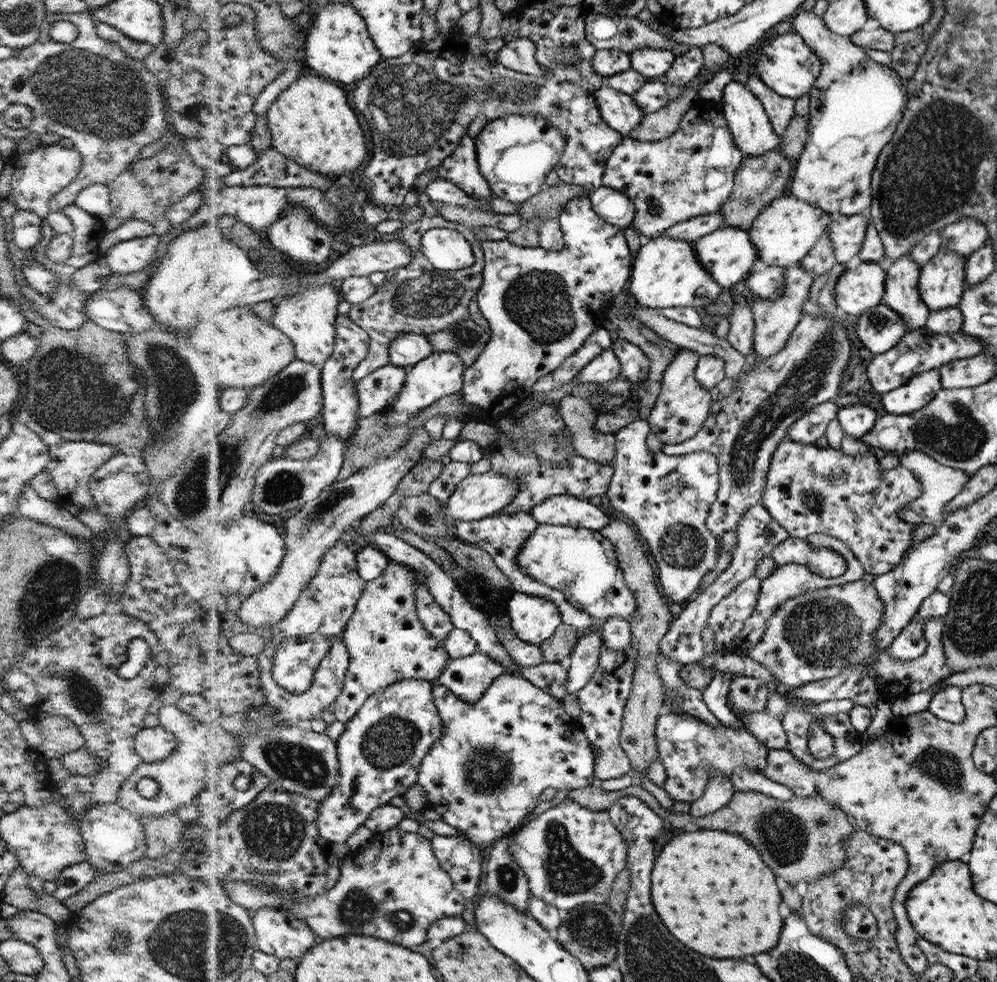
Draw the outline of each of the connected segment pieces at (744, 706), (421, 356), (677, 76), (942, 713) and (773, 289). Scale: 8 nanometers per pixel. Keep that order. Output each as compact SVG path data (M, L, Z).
M735 675L727 698L734 704L732 710L766 713L768 692L770 688L763 679Z
M404 333L391 346L391 364L412 369L436 352L429 335Z
M689 45L689 49L682 55L675 56L675 62L664 76L664 82L684 87L703 67L703 52L701 47Z
M950 685L934 693L928 706L928 711L934 713L942 720L948 720L958 724L964 720L966 708L962 703L963 689Z
M768 265L764 270L751 273L746 284L752 293L762 299L776 299L780 297L782 287L786 285L786 278L784 267Z

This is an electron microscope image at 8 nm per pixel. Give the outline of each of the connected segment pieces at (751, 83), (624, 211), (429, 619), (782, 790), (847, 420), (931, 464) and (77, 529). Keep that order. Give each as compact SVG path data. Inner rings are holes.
M749 75L745 84L763 102L763 107L779 136L786 134L795 116L795 100L780 96L780 93L764 84L764 81L755 75Z
M601 186L589 192L594 209L608 224L627 229L634 220L635 206L629 196L610 187Z
M422 584L416 591L416 600L418 600L417 608L419 616L423 623L431 629L434 636L446 644L446 639L450 637L452 631L456 630L455 622L448 611L438 604L434 594L430 592L428 586Z
M736 768L731 780L735 791L762 792L766 796L784 801L792 798L795 794L794 790L788 788L787 785L773 781L771 777L764 776L763 773L754 773L750 768Z
M858 404L840 407L836 417L844 429L845 436L858 441L873 431L879 420L878 415L871 406Z
M909 450L908 452L901 452L898 457L900 465L911 469L913 473L923 481L923 496L914 500L909 508L914 513L922 517L922 522L939 527L943 522L943 509L971 482L972 475L960 468L952 468L945 464L940 464L935 457L928 456L928 453Z
M29 483L24 485L24 493L18 499L17 510L20 515L26 516L30 520L60 527L88 542L95 538L91 528L77 520L66 508L58 506L55 500L40 498L40 495Z

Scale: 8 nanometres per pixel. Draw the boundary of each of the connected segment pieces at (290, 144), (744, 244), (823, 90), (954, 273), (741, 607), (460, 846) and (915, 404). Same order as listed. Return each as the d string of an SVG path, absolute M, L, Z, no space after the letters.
M304 73L273 102L268 115L275 148L313 172L334 175L337 178L340 175L348 174L350 171L358 170L368 160L370 150L366 144L366 136L362 130L360 118L350 104L348 92L338 82L325 78L318 73Z
M736 226L720 227L712 234L703 236L693 243L704 268L707 268L707 271L723 286L732 286L743 276L750 274L756 260L759 259L759 249L751 240L748 230Z
M802 6L791 18L793 31L822 58L822 74L810 92L806 144L796 166L795 178L786 192L800 200L814 203L828 214L852 215L871 206L871 176L878 164L882 150L895 136L896 126L908 104L908 91L904 80L892 67L872 60L867 50L860 48L849 37L838 35L827 28L823 16L806 11Z
M941 249L922 265L919 292L930 310L942 311L962 302L966 290L966 262L958 253Z
M755 574L736 585L712 610L706 628L716 632L718 648L728 646L752 614L759 595L761 580Z
M435 835L433 844L441 864L455 881L456 889L469 899L476 896L482 878L482 860L486 858L483 848L468 842L464 836Z
M932 369L908 380L906 385L895 388L895 391L886 392L881 402L890 414L910 414L926 407L941 389L940 372Z

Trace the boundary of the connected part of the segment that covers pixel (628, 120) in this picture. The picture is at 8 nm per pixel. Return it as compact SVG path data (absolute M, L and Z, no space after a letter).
M606 83L595 90L594 95L603 119L616 129L616 132L622 133L624 138L630 136L643 122L644 111L632 95L621 93L619 89Z

